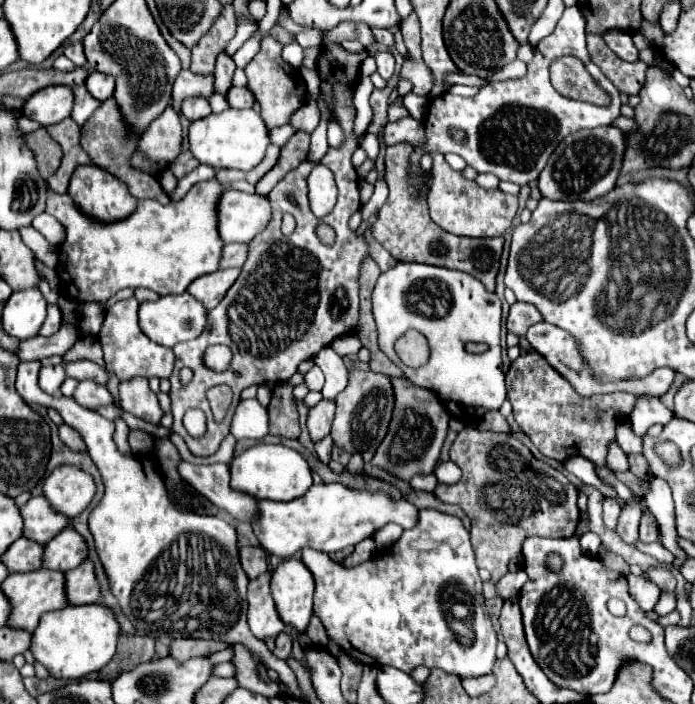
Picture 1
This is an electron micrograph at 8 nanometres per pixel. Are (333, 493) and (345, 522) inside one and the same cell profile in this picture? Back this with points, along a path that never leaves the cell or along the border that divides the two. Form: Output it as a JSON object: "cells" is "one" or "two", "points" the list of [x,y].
{"cells":"one","points":[[334,510]]}

